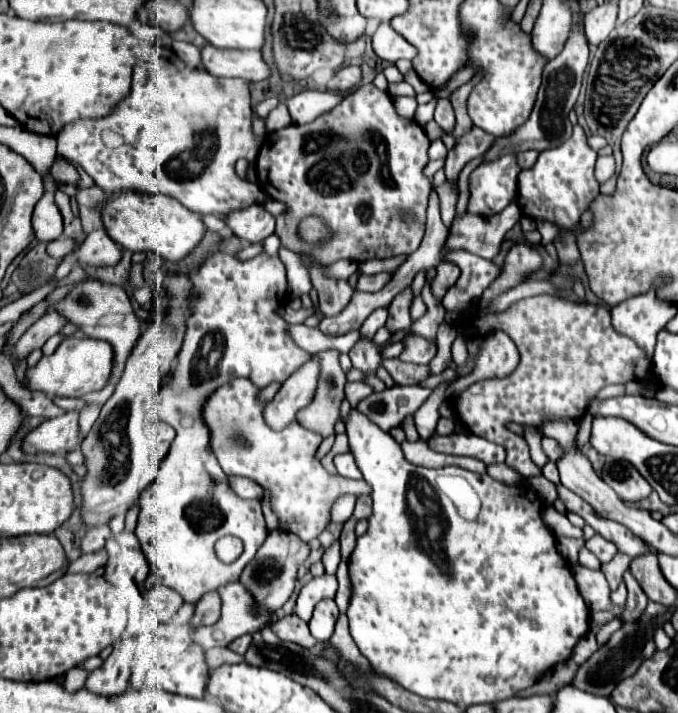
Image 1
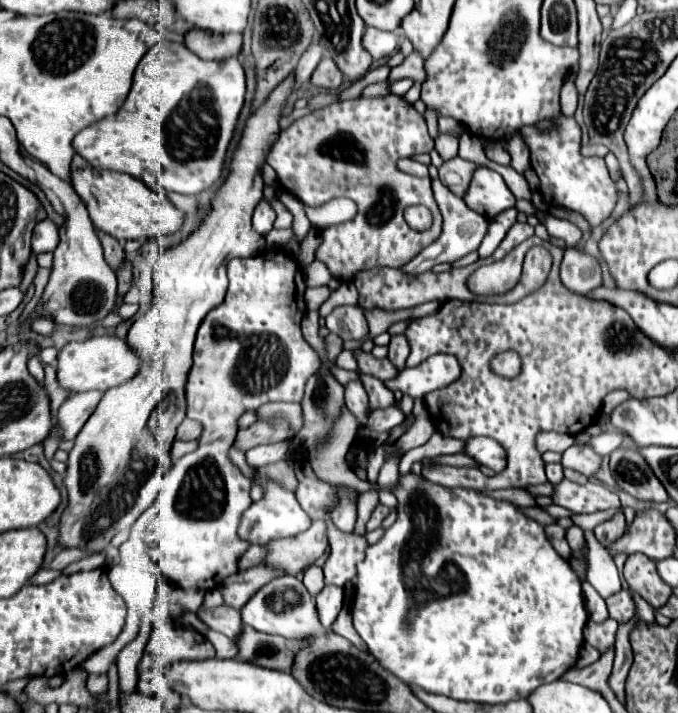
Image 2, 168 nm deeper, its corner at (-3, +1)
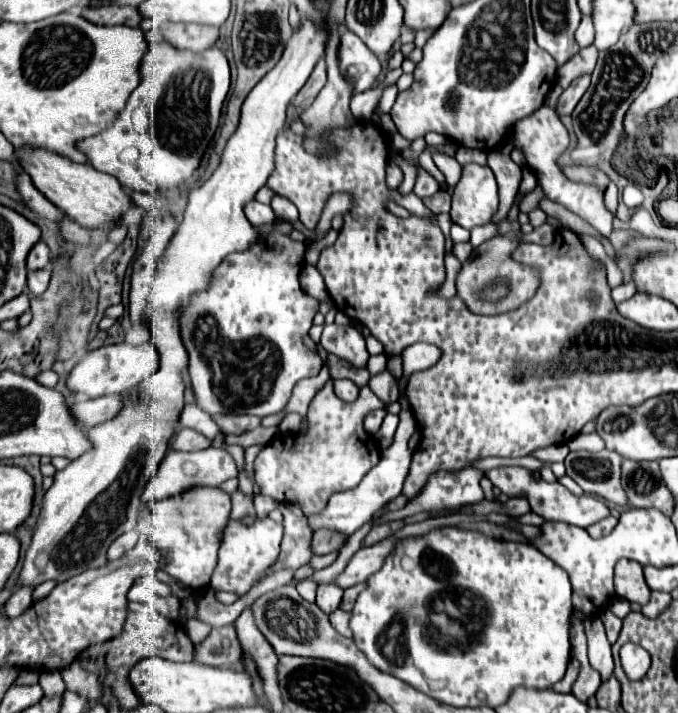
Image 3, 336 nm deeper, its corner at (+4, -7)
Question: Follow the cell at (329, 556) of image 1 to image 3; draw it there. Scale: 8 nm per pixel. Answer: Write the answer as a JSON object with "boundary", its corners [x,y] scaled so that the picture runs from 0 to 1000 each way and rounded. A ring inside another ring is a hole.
{"boundary":[[[593,575],[590,578],[590,597],[584,603],[584,614],[581,614],[581,623],[569,631],[563,631],[560,637],[560,648],[552,659],[546,659],[537,673],[519,684],[519,687],[510,687],[510,690],[499,690],[493,693],[481,712],[466,721],[466,724],[457,724],[454,732],[463,743],[469,741],[487,741],[487,743],[496,743],[501,749],[522,749],[529,741],[534,741],[540,732],[549,729],[549,724],[566,710],[572,707],[575,701],[581,701],[590,690],[593,690],[593,679],[602,668],[602,659],[605,659],[605,642],[608,642],[608,631],[602,628],[602,614],[614,606],[614,589],[611,589],[611,581],[605,575]]]}

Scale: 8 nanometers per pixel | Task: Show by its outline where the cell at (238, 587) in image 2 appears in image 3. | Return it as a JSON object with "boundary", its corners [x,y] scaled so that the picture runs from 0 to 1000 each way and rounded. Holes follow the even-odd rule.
{"boundary":[[[410,707],[410,715],[419,724],[419,757],[416,757],[416,774],[410,780],[410,788],[395,799],[395,805],[413,797],[440,799],[442,794],[454,791],[457,783],[463,780],[457,774],[457,757],[463,743],[457,741],[445,715],[431,707]]]}

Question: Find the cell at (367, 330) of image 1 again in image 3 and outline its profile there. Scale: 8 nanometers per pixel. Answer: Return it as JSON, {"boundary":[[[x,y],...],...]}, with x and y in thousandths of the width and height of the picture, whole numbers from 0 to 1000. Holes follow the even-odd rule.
{"boundary":[[[487,530],[457,564],[451,606],[407,612],[375,645],[375,665],[386,693],[410,704],[442,707],[448,724],[469,721],[490,693],[528,682],[531,673],[558,651],[560,640],[555,614],[537,603],[537,583],[563,572],[563,564],[543,541],[534,541],[528,561],[510,567],[493,553],[490,533]]]}

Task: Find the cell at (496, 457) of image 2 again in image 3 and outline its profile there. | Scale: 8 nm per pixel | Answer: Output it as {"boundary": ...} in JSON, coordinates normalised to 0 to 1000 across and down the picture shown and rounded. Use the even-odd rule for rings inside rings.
{"boundary":[[[743,654],[743,656],[729,656],[720,659],[717,668],[726,673],[732,684],[737,684],[740,693],[758,698],[758,696],[776,696],[782,704],[785,718],[799,724],[802,729],[826,729],[835,735],[847,735],[855,741],[867,741],[879,729],[894,727],[900,718],[894,712],[894,704],[885,701],[882,696],[873,693],[858,693],[847,696],[838,684],[832,684],[826,676],[802,676],[796,670],[788,670],[788,662],[779,656],[764,656],[764,654]]]}

